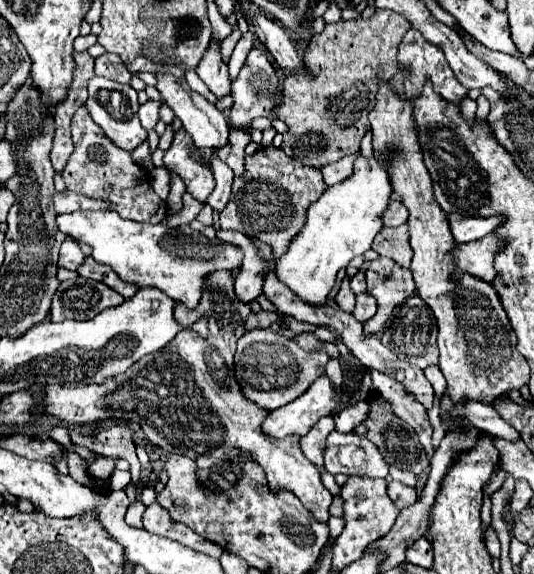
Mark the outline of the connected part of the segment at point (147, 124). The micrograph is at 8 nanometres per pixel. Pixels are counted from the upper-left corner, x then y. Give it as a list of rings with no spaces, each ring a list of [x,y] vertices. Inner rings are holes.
[[[147,101],[139,107],[139,119],[141,119],[141,125],[147,129],[147,131],[153,131],[153,127],[157,125],[159,121],[159,107],[161,103],[159,101]]]

